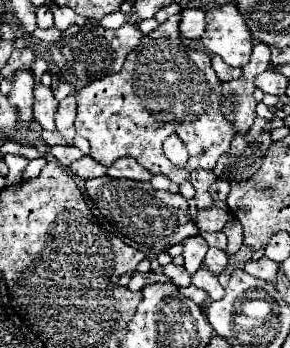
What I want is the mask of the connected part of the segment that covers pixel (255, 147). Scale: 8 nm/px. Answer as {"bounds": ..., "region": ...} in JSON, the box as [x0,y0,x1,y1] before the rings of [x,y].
{"bounds":[213,117,271,181],"region":[[[257,117],[255,125],[251,127],[249,135],[241,137],[237,135],[229,147],[229,151],[217,161],[213,173],[217,179],[227,179],[227,181],[245,181],[249,179],[259,167],[261,161],[271,145],[269,131],[263,131],[263,127],[269,121]]]}

